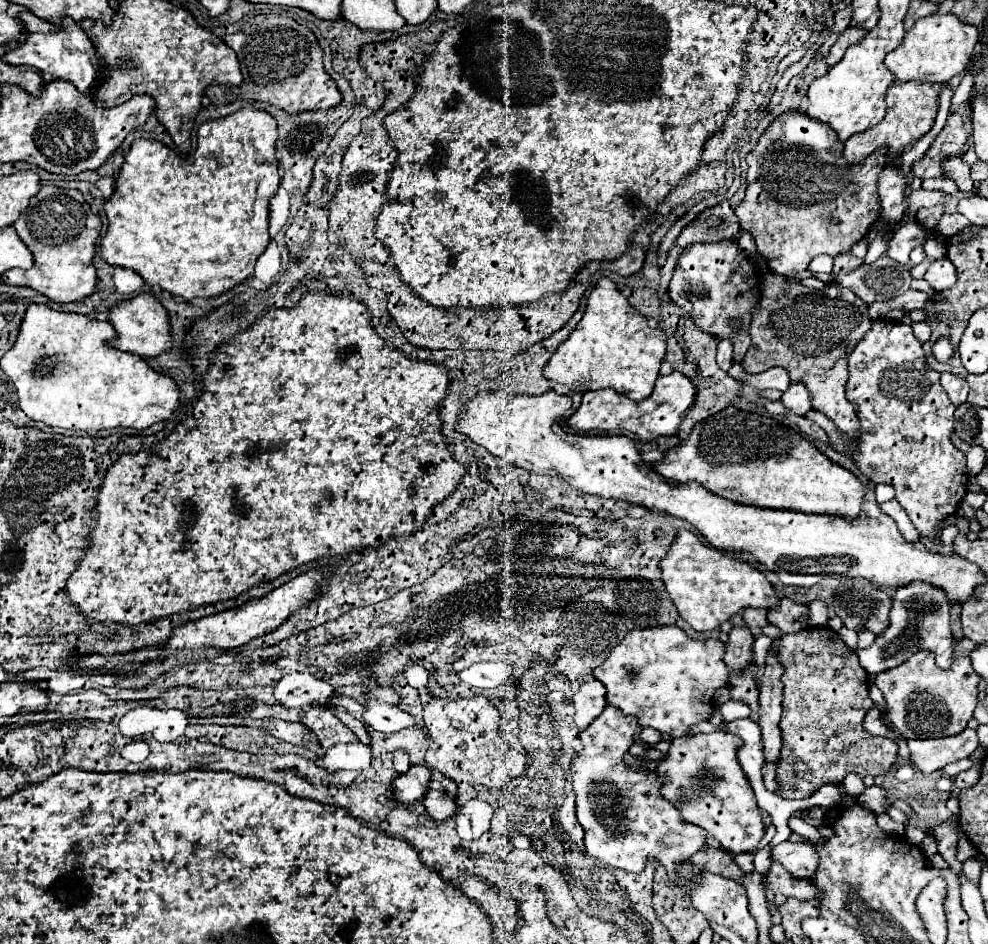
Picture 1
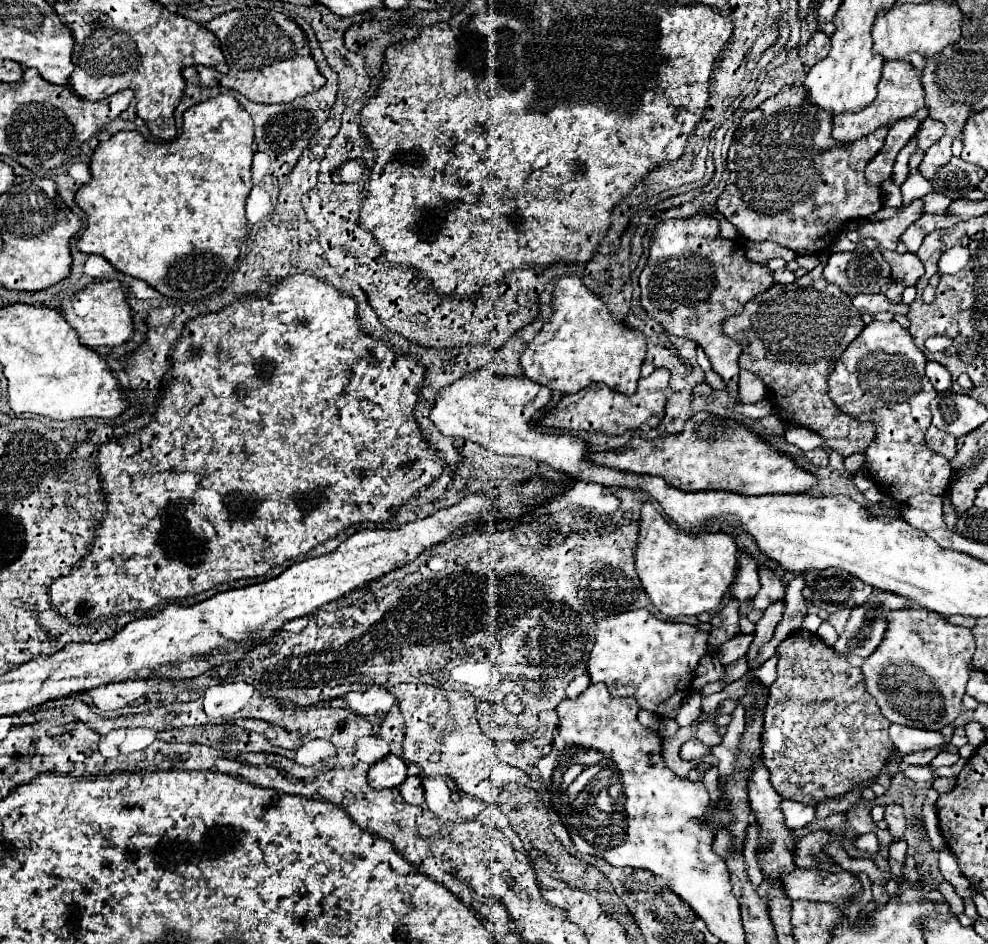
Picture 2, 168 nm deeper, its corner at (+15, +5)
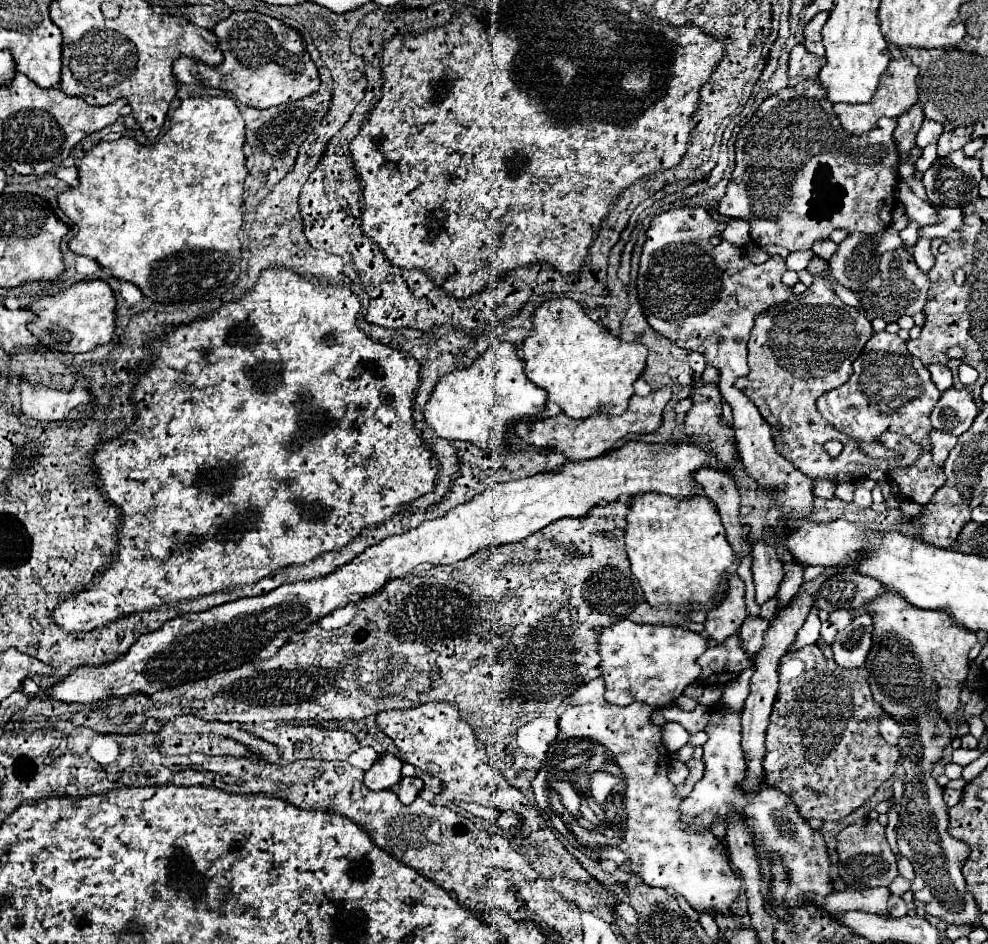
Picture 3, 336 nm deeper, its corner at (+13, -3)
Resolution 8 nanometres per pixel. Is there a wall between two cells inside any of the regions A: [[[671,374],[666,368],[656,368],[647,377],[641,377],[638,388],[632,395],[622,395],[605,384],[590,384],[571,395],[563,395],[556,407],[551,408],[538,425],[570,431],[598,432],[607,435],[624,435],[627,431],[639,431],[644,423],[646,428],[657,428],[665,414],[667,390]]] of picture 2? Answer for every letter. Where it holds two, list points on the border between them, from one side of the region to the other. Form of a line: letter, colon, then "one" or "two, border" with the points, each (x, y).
A: one

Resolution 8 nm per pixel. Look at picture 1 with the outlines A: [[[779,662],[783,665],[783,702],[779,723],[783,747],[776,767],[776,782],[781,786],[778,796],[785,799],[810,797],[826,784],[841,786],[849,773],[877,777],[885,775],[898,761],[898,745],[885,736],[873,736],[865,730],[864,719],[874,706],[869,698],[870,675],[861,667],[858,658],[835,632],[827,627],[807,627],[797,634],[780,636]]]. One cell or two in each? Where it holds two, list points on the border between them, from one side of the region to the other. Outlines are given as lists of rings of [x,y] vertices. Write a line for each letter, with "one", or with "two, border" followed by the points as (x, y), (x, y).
A: one

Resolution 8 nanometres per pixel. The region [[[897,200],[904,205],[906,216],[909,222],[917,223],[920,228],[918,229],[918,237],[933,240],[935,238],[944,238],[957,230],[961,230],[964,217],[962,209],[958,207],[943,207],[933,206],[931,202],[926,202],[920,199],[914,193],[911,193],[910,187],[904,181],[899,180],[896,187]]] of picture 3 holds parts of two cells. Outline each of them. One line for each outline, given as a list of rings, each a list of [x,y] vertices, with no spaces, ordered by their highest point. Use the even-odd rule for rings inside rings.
[[[899,180],[896,187],[897,200],[904,205],[909,222],[919,226],[934,225],[938,221],[938,213],[931,202],[920,199],[911,193],[910,187],[904,181]]]
[[[935,206],[938,221],[934,225],[920,226],[918,237],[933,240],[944,238],[957,230],[961,230],[964,217],[962,209],[958,207]]]

